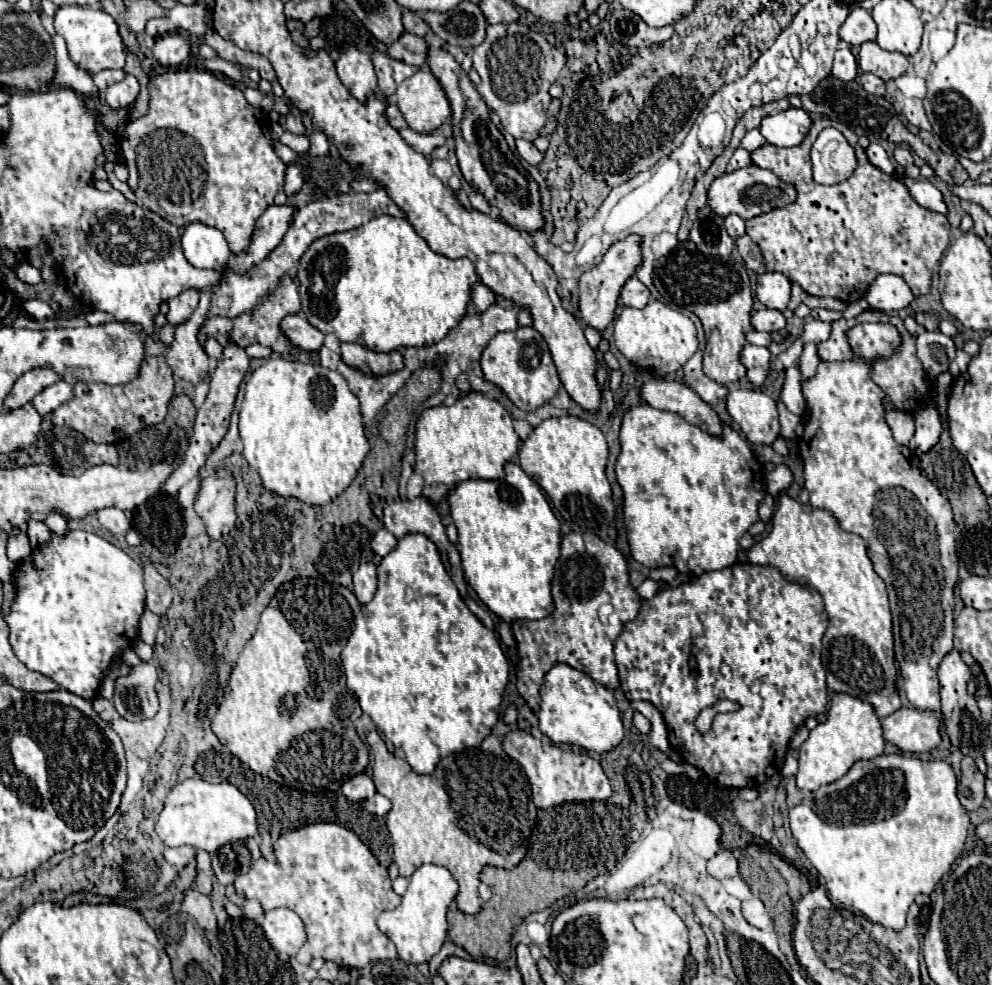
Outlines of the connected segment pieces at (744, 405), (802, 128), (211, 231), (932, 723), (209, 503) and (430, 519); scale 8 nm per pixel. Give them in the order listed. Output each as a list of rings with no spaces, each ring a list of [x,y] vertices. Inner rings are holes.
[[[730,390],[726,410],[752,444],[770,446],[780,434],[776,402],[760,390]]]
[[[788,108],[778,114],[770,114],[762,120],[760,132],[774,146],[796,146],[808,134],[812,120],[802,108]]]
[[[192,222],[184,228],[182,248],[192,266],[212,270],[222,270],[232,254],[224,234],[218,228],[206,226],[202,222]]]
[[[900,708],[882,720],[882,736],[902,752],[930,752],[942,740],[942,720],[936,712]]]
[[[218,472],[202,482],[202,488],[194,502],[194,510],[204,520],[210,538],[228,534],[236,522],[234,484],[236,482],[232,474],[224,474],[222,478]]]
[[[420,496],[420,498],[416,498],[416,500],[396,500],[396,502],[388,504],[388,506],[384,508],[384,526],[386,526],[386,530],[392,532],[396,538],[404,538],[406,534],[412,534],[412,532],[414,532],[414,534],[416,534],[416,532],[422,532],[424,536],[428,536],[428,538],[438,546],[438,550],[440,550],[440,554],[442,554],[442,558],[444,558],[444,564],[446,564],[446,568],[448,568],[448,574],[452,576],[452,580],[454,580],[458,592],[460,592],[462,596],[466,596],[466,582],[464,582],[464,572],[462,572],[462,564],[460,564],[460,554],[458,554],[456,546],[448,540],[446,528],[444,528],[444,524],[442,524],[438,512],[432,508],[432,504],[430,504],[426,498]]]

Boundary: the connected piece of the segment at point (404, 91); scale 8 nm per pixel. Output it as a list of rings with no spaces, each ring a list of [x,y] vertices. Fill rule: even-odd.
[[[418,70],[396,90],[396,104],[414,132],[428,134],[450,120],[450,104],[430,70]]]

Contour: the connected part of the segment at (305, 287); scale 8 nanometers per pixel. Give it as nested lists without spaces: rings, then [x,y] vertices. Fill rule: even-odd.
[[[378,216],[358,228],[314,240],[300,258],[296,278],[300,282],[302,314],[314,328],[324,334],[334,334],[340,342],[356,342],[374,352],[394,352],[442,340],[462,320],[472,300],[472,284],[480,280],[468,258],[452,260],[436,254],[406,218],[394,216]],[[312,272],[314,278],[320,278],[324,284],[322,290],[314,290],[314,310],[310,294]]]

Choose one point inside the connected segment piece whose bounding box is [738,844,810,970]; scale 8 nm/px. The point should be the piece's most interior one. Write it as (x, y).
(770, 880)

